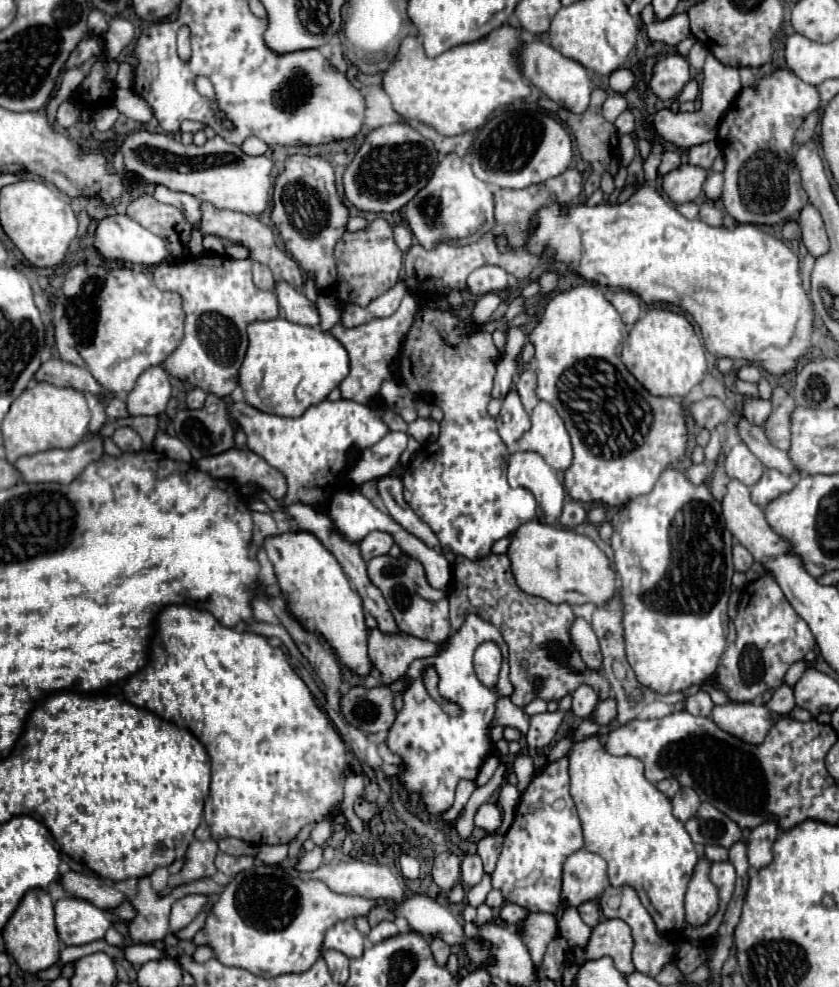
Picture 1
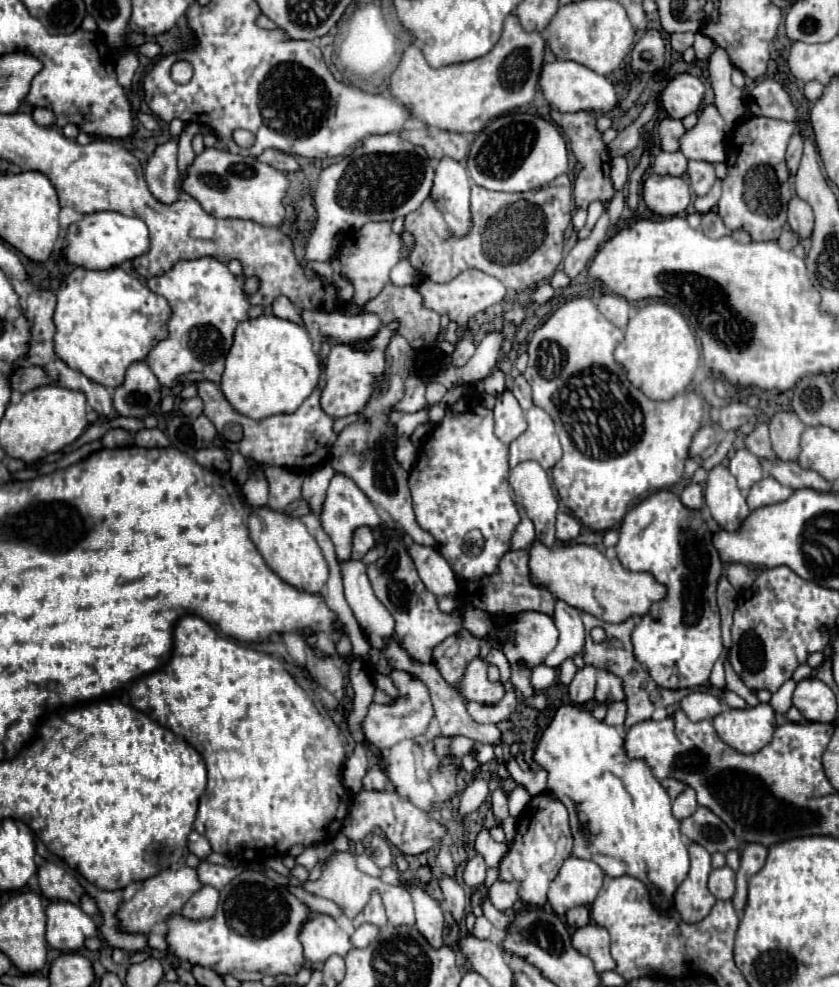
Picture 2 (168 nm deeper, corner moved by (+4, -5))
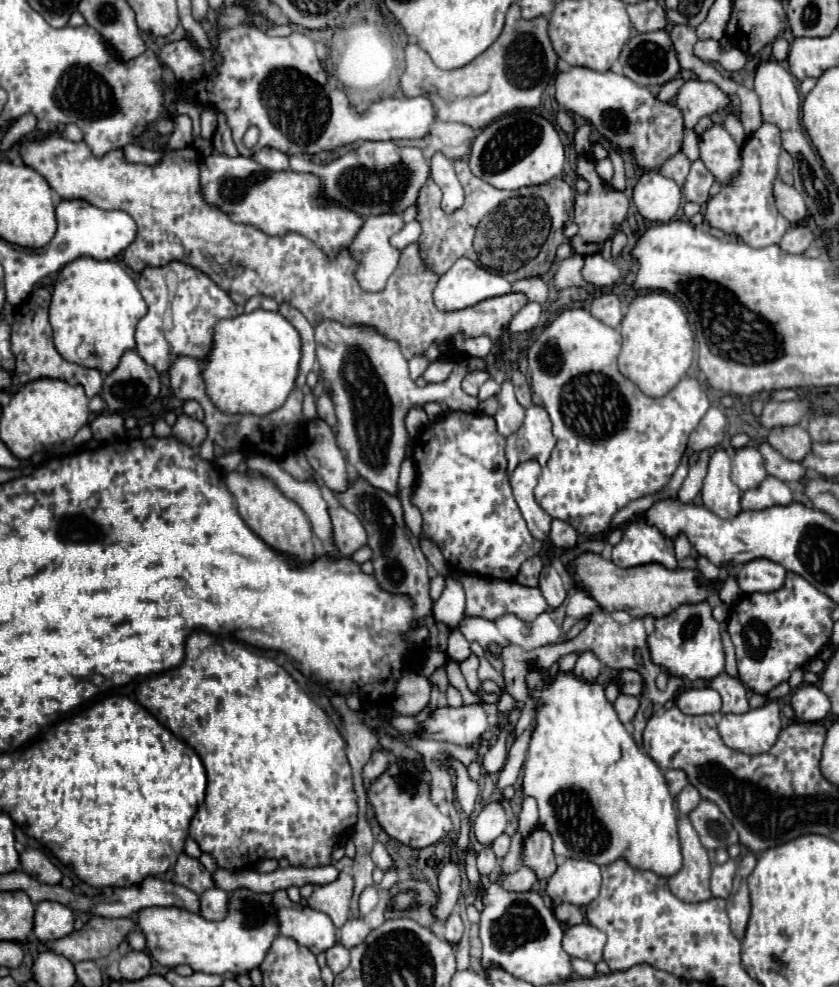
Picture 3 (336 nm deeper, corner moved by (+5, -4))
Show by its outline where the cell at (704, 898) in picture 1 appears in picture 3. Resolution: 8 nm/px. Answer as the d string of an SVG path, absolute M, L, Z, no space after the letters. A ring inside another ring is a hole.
M688 817L678 819L678 839L682 849L682 869L668 877L670 891L682 901L706 901L710 893L710 871L712 863L708 851L700 845L698 833L692 829Z

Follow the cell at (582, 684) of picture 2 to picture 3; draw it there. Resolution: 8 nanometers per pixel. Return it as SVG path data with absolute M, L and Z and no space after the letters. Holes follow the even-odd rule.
M592 651L580 653L580 657L576 661L576 667L574 667L574 673L578 677L582 677L584 681L594 681L600 675L600 671L602 671L602 663Z

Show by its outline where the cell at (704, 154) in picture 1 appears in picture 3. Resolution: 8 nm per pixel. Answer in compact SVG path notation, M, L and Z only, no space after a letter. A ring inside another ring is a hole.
M700 159L694 161L692 167L690 167L686 185L684 185L684 199L692 201L692 203L698 203L698 205L706 205L708 199L710 199L708 191L712 187L712 183L714 183L714 177L704 167L704 163Z

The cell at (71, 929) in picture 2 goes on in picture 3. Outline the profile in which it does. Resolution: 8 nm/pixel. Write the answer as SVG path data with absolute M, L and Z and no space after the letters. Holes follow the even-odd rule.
M40 901L34 907L34 935L40 941L54 941L74 931L74 913L56 901Z

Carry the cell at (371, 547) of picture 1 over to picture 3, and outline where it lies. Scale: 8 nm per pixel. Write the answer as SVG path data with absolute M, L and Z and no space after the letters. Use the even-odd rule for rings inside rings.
M328 507L332 519L332 537L340 555L350 557L356 549L366 545L366 531L360 519L344 507Z

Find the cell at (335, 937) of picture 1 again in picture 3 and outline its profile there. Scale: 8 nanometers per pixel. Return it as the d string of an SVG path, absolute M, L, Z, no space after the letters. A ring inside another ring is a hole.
M276 891L272 895L272 907L276 911L280 935L296 939L316 955L336 945L336 929L328 915L292 903L286 891Z

